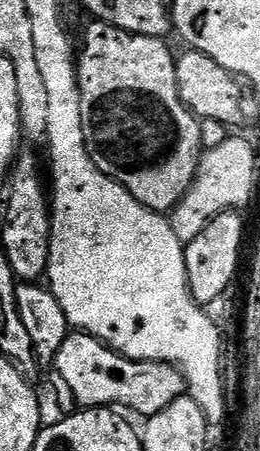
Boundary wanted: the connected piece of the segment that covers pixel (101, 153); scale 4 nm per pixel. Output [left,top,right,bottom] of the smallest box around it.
[76,19,204,214]

